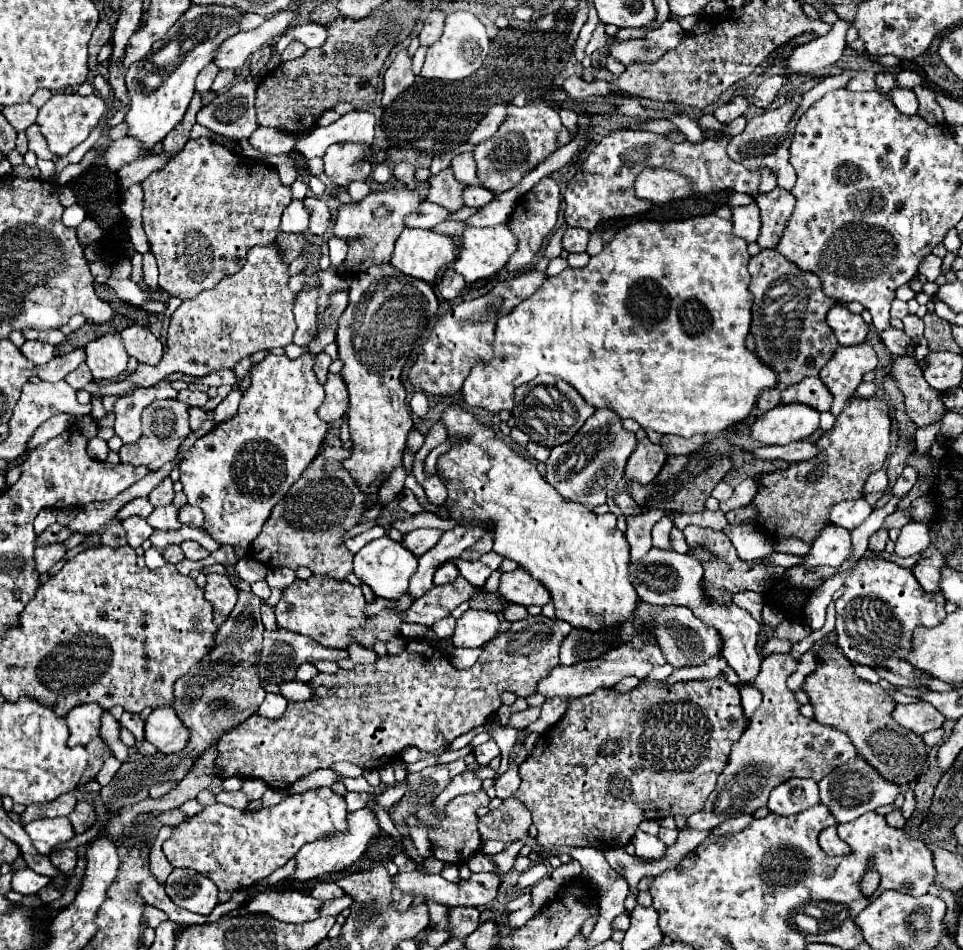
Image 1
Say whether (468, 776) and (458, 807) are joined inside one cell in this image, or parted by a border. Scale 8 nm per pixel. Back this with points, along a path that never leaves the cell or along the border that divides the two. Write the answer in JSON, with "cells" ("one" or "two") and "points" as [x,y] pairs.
{"cells":"two","points":[[433,806],[435,816],[440,819],[444,815],[447,804],[453,798],[463,794],[478,792],[481,789]]}

